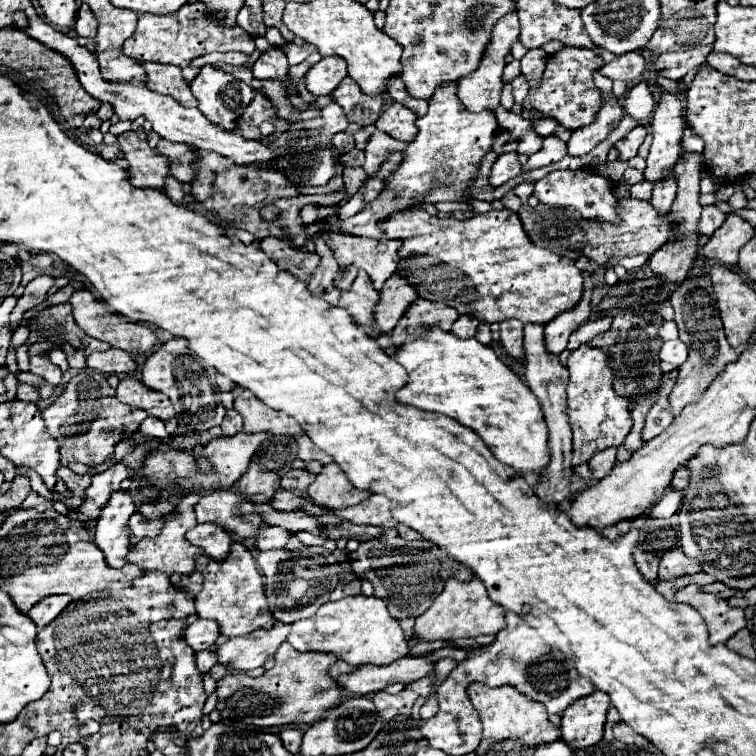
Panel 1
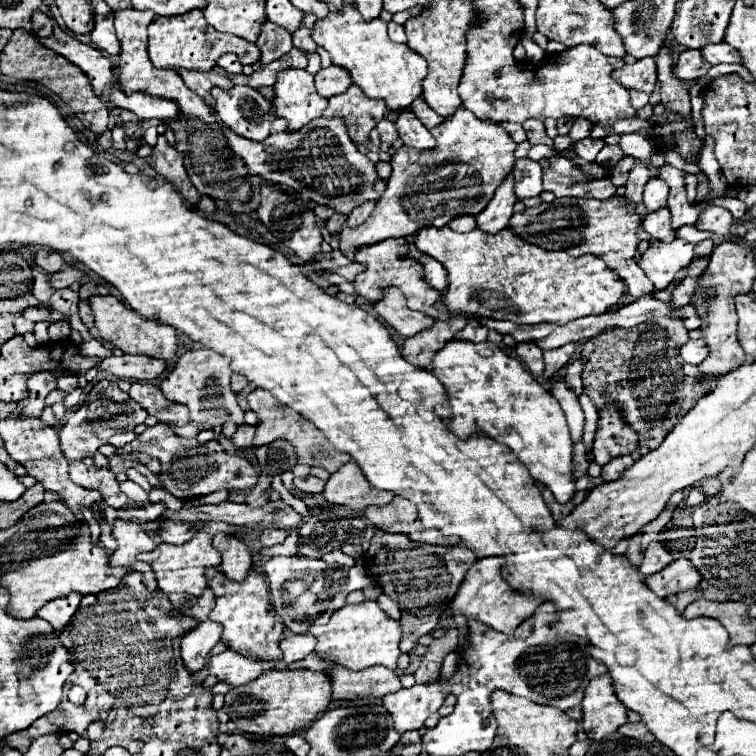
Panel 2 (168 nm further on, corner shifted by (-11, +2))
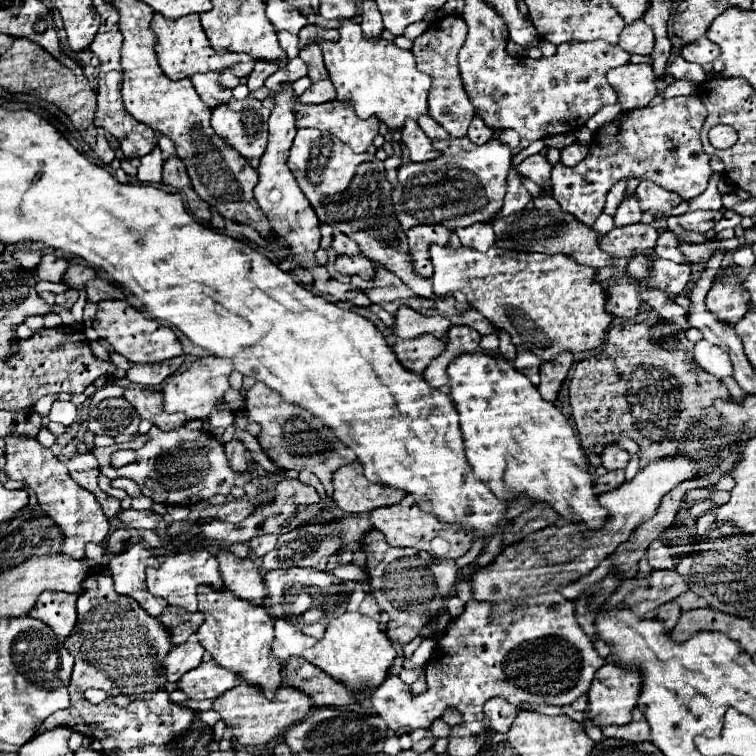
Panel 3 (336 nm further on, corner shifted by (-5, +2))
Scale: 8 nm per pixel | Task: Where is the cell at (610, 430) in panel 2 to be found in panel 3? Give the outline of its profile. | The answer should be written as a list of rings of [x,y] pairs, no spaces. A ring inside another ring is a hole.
[[[615,444],[605,446],[605,450],[603,450],[603,454],[601,454],[603,466],[605,466],[607,470],[617,470],[617,468],[625,470],[625,466],[627,466],[629,458],[631,458],[631,456],[629,456],[629,452],[627,452],[627,450],[623,450],[623,448],[619,448],[619,446],[615,446]]]

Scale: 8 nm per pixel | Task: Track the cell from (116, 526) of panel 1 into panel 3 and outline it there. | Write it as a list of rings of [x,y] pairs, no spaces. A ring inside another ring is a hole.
[[[133,544],[125,552],[113,556],[107,566],[117,594],[131,596],[153,618],[159,618],[167,608],[167,602],[151,596],[145,586],[145,570],[149,566],[157,568],[157,564],[161,564],[161,558],[153,556],[153,550],[145,548],[143,544]]]

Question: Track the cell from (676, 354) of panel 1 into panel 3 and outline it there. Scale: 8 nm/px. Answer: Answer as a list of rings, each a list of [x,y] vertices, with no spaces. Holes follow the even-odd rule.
[[[701,340],[695,344],[695,362],[705,368],[707,372],[711,372],[713,376],[717,378],[727,378],[727,376],[733,376],[733,364],[731,364],[731,358],[729,354],[715,346],[715,344],[709,344],[707,340]]]

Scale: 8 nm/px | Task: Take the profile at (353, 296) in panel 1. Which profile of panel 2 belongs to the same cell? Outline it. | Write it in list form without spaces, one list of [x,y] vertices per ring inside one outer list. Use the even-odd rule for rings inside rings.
[[[388,287],[384,290],[384,294],[385,298],[373,302],[371,306],[377,312],[377,316],[383,318],[389,326],[393,326],[403,338],[415,336],[417,332],[421,332],[423,328],[429,328],[433,324],[431,316],[407,308],[405,298],[399,288]]]

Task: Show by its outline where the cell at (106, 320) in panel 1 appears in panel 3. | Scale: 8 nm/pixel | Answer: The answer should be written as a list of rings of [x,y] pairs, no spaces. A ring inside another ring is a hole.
[[[103,300],[99,302],[99,310],[93,322],[93,328],[97,330],[99,338],[107,340],[113,350],[121,356],[125,356],[129,362],[135,364],[153,364],[153,362],[163,362],[175,356],[183,354],[181,342],[177,340],[175,332],[167,326],[161,326],[157,320],[145,318],[139,310],[129,306],[123,300]]]

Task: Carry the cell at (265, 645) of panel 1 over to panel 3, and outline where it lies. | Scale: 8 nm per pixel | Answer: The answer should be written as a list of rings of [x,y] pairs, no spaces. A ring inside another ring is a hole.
[[[205,662],[193,668],[191,672],[185,672],[183,678],[177,682],[177,688],[183,690],[191,700],[215,700],[223,692],[231,690],[233,686],[241,684],[243,680],[225,668],[217,668],[217,664]]]

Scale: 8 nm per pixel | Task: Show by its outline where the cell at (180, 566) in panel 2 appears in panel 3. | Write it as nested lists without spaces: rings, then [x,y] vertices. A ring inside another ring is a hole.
[[[205,548],[189,552],[189,554],[169,554],[157,570],[147,568],[147,590],[153,596],[159,596],[159,598],[167,600],[167,604],[181,606],[187,612],[197,610],[197,586],[201,586],[201,584],[211,586],[215,590],[225,590],[225,584],[219,576],[219,562]]]

